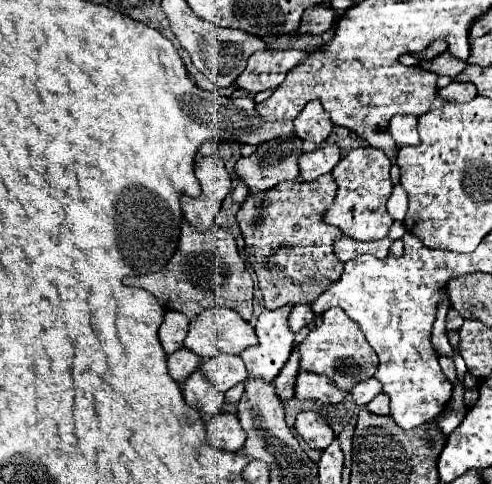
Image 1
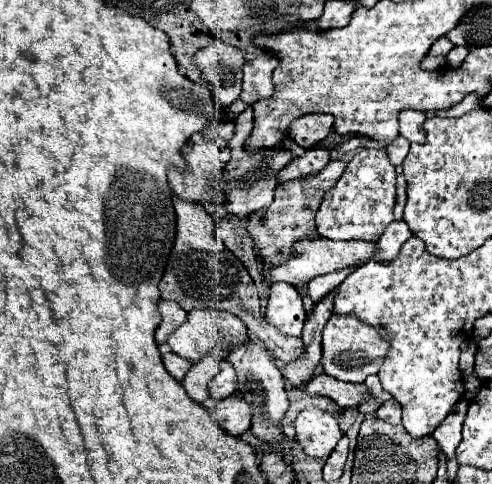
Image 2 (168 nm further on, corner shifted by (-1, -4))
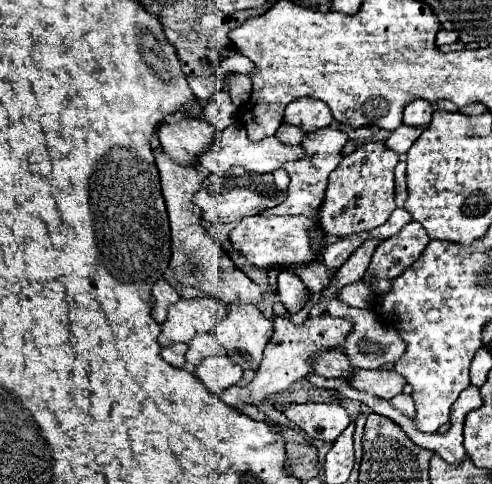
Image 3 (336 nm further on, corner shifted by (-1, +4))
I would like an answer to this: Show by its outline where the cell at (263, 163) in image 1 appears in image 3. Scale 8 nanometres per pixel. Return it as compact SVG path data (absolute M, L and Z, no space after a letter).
M244 168L234 170L232 174L222 174L222 176L206 176L206 180L202 182L202 190L196 192L194 204L202 210L202 216L212 222L218 224L220 222L238 222L246 216L254 216L260 210L266 208L274 208L282 202L282 192L276 188L274 184L274 176L272 174L254 174L248 172Z

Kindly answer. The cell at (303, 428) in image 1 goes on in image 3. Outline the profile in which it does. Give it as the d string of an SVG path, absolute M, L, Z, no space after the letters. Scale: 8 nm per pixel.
M290 404L284 414L292 420L308 438L334 442L338 434L350 424L350 416L338 404Z

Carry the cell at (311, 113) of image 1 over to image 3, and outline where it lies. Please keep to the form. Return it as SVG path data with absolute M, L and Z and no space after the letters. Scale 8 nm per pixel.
M300 98L286 106L284 122L302 128L304 132L314 132L318 128L326 128L332 124L330 108L322 100L314 98Z

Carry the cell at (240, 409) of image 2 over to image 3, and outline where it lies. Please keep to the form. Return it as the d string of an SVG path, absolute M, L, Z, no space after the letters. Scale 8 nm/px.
M328 314L318 316L318 318L306 318L302 326L294 326L286 318L274 318L274 336L266 344L264 350L264 360L260 364L260 370L256 372L254 380L246 386L232 386L224 394L220 394L220 400L226 402L232 408L238 408L240 404L260 404L268 396L286 390L292 382L298 378L304 378L310 374L310 360L316 352L328 350L328 348L340 348L344 338L350 332L350 322L342 318L330 318Z

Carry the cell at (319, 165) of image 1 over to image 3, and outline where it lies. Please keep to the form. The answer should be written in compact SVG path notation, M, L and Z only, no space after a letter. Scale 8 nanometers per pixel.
M230 124L228 128L224 128L216 142L212 144L212 148L208 152L204 152L200 156L200 164L204 168L208 168L212 174L224 174L226 170L230 170L232 166L242 166L246 170L252 170L252 172L258 172L258 174L264 174L264 172L274 172L278 168L282 168L286 162L296 162L300 160L300 156L304 156L304 150L302 146L284 146L278 142L278 138L270 136L270 138L264 138L260 142L252 142L248 140L246 136L246 128L240 126L240 124Z

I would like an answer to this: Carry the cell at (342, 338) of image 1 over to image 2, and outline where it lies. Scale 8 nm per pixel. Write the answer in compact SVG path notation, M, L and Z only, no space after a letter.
M334 314L326 328L324 328L324 354L322 354L322 368L328 376L334 376L338 380L344 382L364 382L366 376L370 374L378 374L390 344L378 334L378 330L370 324L366 324L364 320L358 320L352 314Z

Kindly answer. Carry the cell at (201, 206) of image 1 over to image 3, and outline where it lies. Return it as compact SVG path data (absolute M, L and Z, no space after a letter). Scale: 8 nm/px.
M178 118L158 128L162 150L182 166L196 166L196 156L212 144L212 138L216 138L216 132L208 120Z

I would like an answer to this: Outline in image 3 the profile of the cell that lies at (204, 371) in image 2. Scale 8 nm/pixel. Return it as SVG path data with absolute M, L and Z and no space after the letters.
M198 334L194 336L194 340L188 344L188 352L186 352L186 362L188 366L196 368L200 364L200 360L208 358L208 356L216 356L222 352L222 346L214 340L212 334Z

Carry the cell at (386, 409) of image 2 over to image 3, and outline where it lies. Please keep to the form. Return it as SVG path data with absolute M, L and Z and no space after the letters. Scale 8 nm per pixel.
M398 394L398 396L394 396L392 400L390 400L390 404L396 408L396 410L400 410L400 412L404 412L406 416L414 416L414 400L412 400L412 396L408 396L408 394Z

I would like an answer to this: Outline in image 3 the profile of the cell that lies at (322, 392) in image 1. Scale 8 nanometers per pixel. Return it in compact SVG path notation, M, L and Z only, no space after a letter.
M352 370L348 384L352 384L358 392L372 392L374 396L390 400L402 392L406 382L392 370Z

